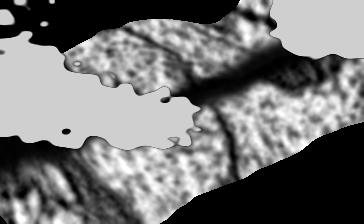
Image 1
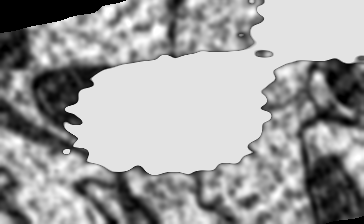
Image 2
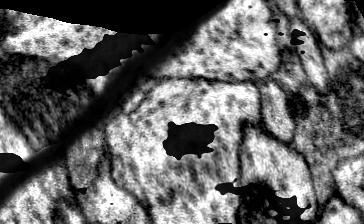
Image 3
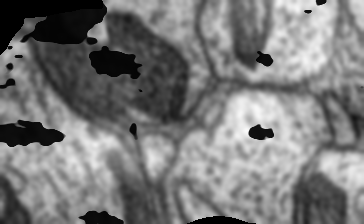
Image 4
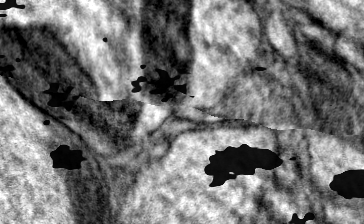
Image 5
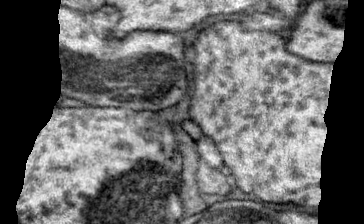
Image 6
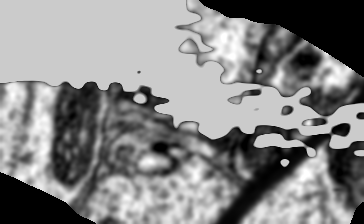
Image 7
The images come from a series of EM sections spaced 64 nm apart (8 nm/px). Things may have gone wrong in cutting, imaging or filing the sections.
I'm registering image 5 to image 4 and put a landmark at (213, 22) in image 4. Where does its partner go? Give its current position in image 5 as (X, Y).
(126, 38)

